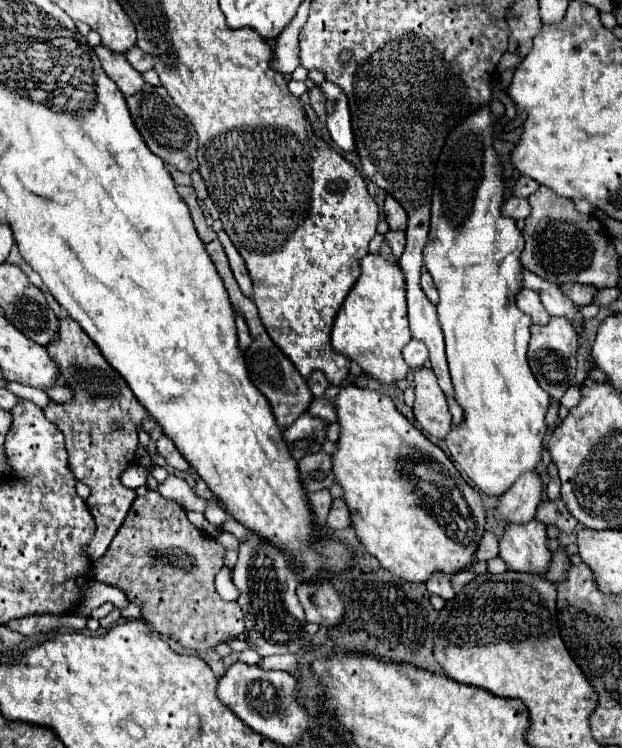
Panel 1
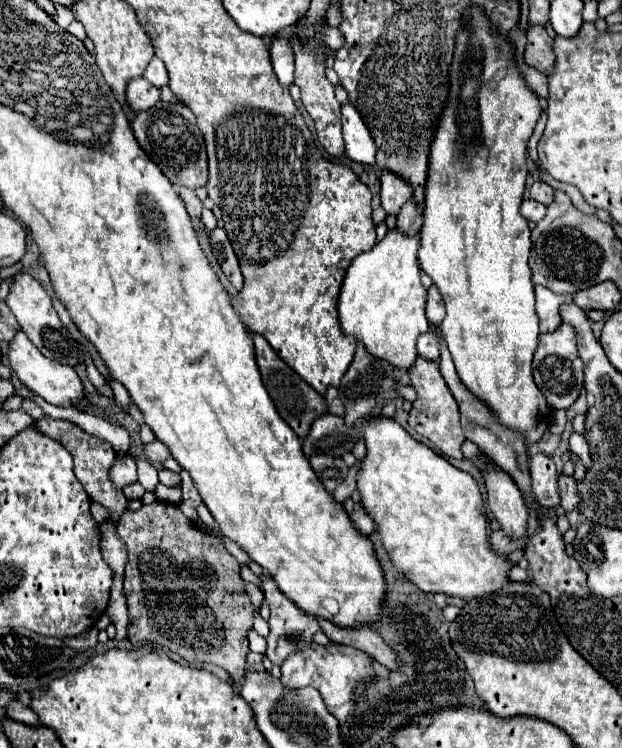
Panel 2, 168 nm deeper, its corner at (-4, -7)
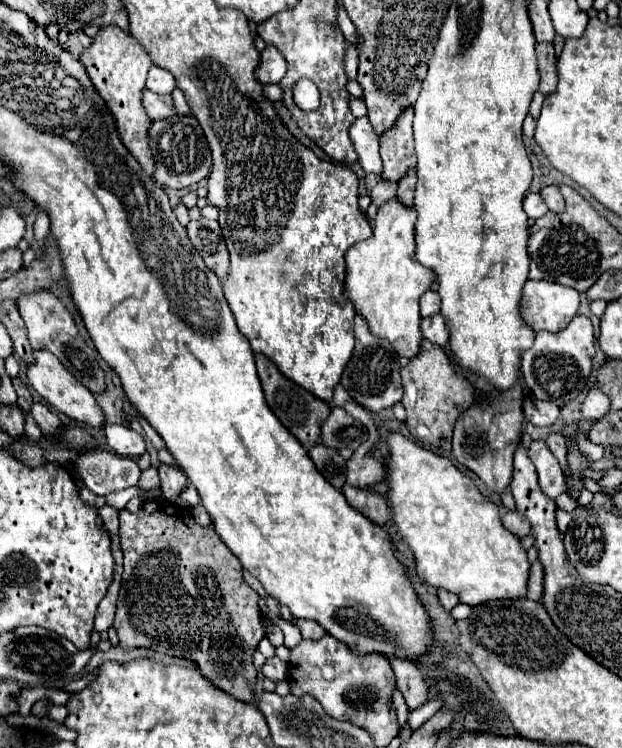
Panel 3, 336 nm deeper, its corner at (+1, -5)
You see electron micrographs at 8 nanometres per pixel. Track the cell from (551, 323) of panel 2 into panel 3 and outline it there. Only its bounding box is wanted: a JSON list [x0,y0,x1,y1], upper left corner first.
[522,280,580,332]

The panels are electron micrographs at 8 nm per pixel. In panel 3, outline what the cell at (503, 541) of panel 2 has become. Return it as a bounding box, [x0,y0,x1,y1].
[502,512,530,538]

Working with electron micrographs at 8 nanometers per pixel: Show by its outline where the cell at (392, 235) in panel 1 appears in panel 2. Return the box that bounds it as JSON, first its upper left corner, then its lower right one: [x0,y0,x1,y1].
[397,198,423,236]

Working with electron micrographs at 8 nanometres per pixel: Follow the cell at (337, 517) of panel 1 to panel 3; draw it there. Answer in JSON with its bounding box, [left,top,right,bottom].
[342,484,390,526]

